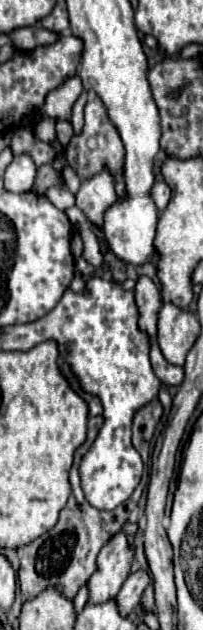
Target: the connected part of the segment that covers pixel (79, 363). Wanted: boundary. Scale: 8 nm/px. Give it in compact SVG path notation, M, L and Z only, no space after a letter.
M89 277L85 293L67 289L49 317L33 321L31 329L27 327L29 337L35 337L31 345L53 339L61 349L61 357L79 379L81 389L101 399L105 423L81 461L81 485L93 507L115 509L129 499L143 473L141 457L131 445L133 413L157 397L159 391L159 379L149 363L149 335L139 329L135 295L117 283Z

